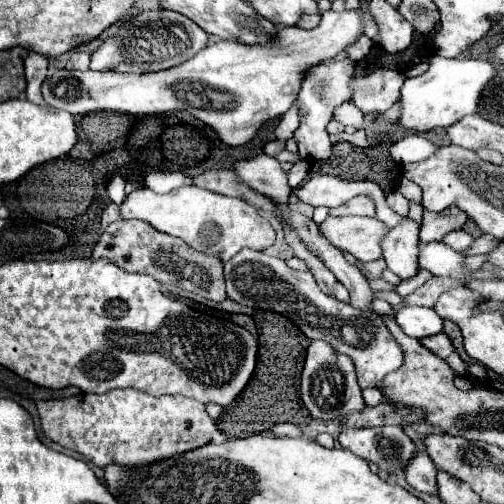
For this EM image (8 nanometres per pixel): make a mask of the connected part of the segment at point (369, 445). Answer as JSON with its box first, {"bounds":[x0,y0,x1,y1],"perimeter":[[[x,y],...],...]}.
{"bounds":[338,426,416,474],"perimeter":[[[378,426],[378,428],[344,428],[338,442],[342,448],[376,462],[390,474],[400,472],[414,456],[416,446],[406,436],[402,426]]]}

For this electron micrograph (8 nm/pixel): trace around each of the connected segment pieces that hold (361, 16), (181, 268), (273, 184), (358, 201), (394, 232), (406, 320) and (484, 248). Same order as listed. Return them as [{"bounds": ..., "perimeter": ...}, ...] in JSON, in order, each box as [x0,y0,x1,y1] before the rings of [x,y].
[{"bounds":[42,10,372,146],"perimeter":[[[328,10],[322,22],[312,30],[296,26],[282,28],[278,40],[266,46],[246,46],[240,42],[220,40],[206,46],[194,58],[180,66],[150,74],[126,72],[66,72],[44,80],[42,96],[48,106],[66,110],[70,114],[88,114],[98,110],[124,114],[166,114],[190,112],[204,124],[222,134],[228,146],[246,144],[256,130],[274,118],[288,112],[298,96],[304,72],[328,58],[346,52],[362,34],[366,22],[372,18],[370,10]]]},{"bounds":[92,220,226,302],"perimeter":[[[144,220],[112,222],[100,234],[98,242],[94,244],[92,260],[110,260],[112,264],[118,264],[118,268],[122,268],[126,272],[152,276],[160,284],[180,286],[182,290],[200,294],[208,300],[216,300],[216,302],[226,300],[222,260],[218,260],[216,256],[206,256],[204,252],[198,252],[198,250],[186,246],[186,242],[178,240],[176,236],[154,230]]]},{"bounds":[234,154,292,208],"perimeter":[[[260,154],[256,158],[238,162],[234,170],[252,190],[270,196],[282,208],[288,204],[288,196],[292,188],[288,186],[288,174],[282,170],[276,158]]]},{"bounds":[330,196,374,216],"perimeter":[[[356,196],[346,204],[332,208],[330,216],[374,216],[374,202],[366,196]]]},{"bounds":[382,216,420,280],"perimeter":[[[402,216],[402,222],[392,228],[382,242],[388,268],[402,280],[408,280],[418,272],[418,232],[420,224],[410,216]]]},{"bounds":[396,306,444,340],"perimeter":[[[404,306],[396,312],[396,322],[404,334],[416,340],[444,332],[442,318],[428,306]]]},{"bounds":[464,236,498,256],"perimeter":[[[482,236],[482,238],[480,238],[468,252],[464,252],[464,254],[470,256],[470,254],[478,254],[478,252],[490,252],[496,242],[498,242],[498,240],[494,240],[492,236]]]}]

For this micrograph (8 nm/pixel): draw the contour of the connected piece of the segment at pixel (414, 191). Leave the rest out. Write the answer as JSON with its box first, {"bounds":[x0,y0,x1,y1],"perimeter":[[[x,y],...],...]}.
{"bounds":[396,176,422,204],"perimeter":[[[401,176],[400,180],[397,181],[396,190],[400,192],[405,198],[413,202],[422,204],[422,190],[421,188],[413,183],[412,181]]]}

